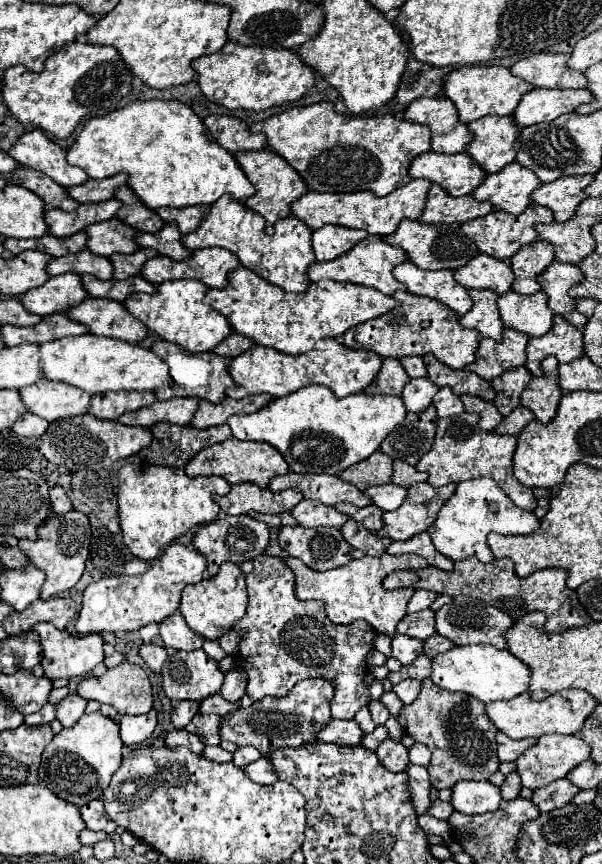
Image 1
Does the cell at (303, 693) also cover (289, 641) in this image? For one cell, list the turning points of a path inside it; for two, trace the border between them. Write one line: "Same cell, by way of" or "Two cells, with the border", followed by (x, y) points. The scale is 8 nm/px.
Two cells, with the border (255, 701), (261, 700), (266, 696), (278, 698), (287, 696), (295, 688), (295, 685), (298, 682), (301, 682), (302, 680), (312, 678), (330, 680)

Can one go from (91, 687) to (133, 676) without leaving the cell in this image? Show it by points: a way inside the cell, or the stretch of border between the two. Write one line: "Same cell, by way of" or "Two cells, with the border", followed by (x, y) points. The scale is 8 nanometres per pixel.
Same cell, by way of (109, 692)

